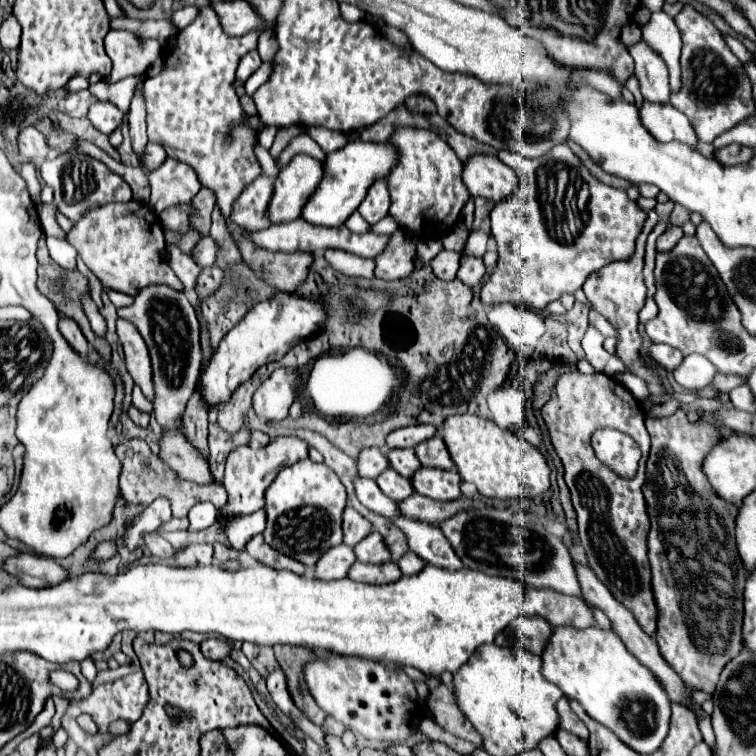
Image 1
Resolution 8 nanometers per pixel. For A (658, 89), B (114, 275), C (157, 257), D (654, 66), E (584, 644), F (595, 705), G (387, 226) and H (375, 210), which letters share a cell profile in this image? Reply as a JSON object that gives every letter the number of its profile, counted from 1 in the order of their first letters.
{"A":1,"B":2,"C":2,"D":1,"E":3,"F":3,"G":4,"H":5}

